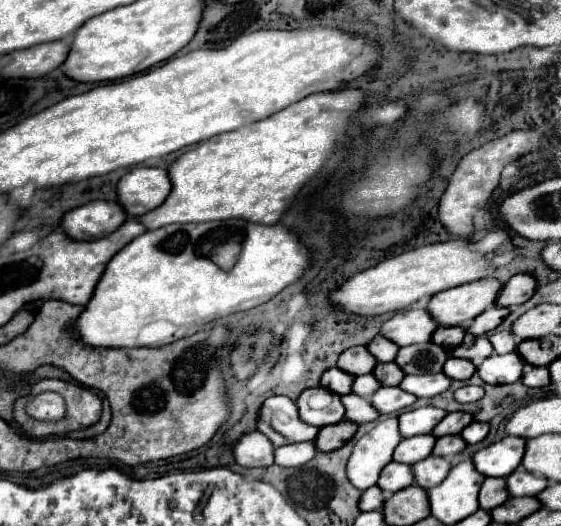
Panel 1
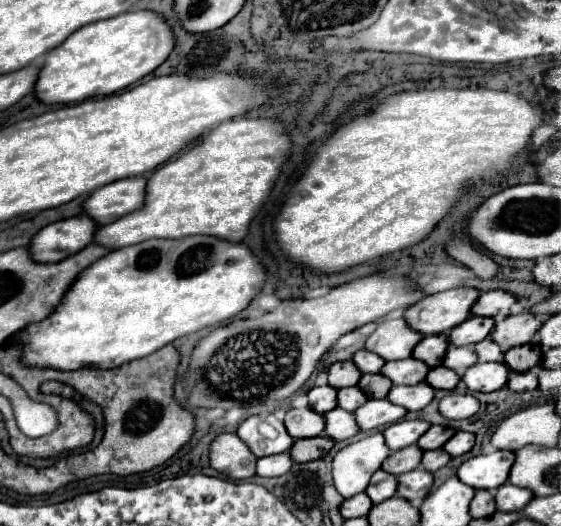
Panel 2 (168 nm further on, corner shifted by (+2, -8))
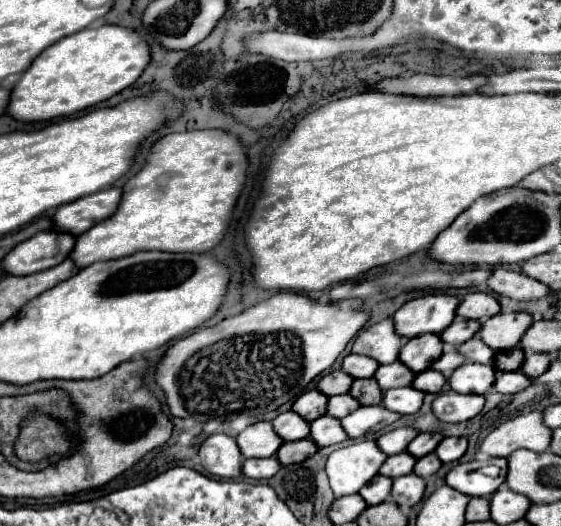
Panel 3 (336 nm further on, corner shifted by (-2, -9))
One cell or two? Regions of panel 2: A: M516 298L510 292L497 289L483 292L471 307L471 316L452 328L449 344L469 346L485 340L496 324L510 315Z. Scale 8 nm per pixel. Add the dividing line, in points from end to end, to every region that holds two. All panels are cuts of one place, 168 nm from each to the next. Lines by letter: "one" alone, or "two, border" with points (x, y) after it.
A: two, border (471, 315), (488, 316), (496, 321)

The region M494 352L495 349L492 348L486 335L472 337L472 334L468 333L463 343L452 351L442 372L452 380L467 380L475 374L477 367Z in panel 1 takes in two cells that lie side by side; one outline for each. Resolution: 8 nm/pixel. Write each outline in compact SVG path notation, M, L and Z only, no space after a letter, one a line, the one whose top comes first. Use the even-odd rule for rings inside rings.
M468 333L463 343L452 351L451 356L469 360L475 367L478 367L494 352L495 349L492 348L486 335L472 337L472 334Z
M450 356L444 364L444 374L452 380L467 380L475 374L477 367L466 359Z

